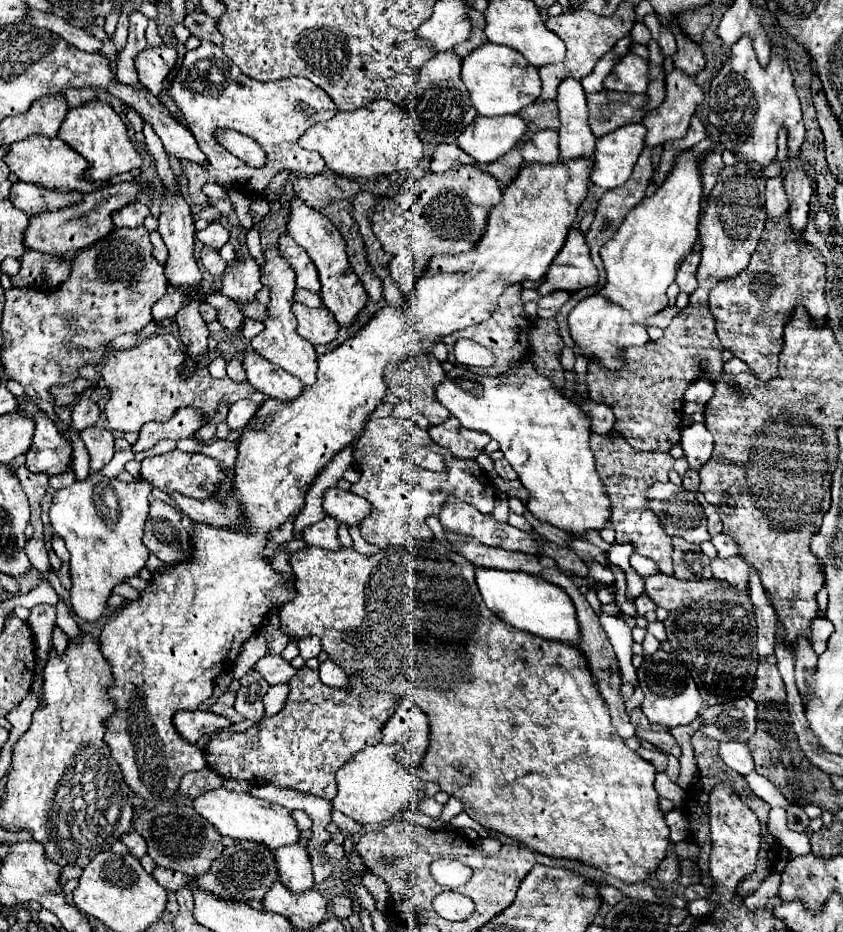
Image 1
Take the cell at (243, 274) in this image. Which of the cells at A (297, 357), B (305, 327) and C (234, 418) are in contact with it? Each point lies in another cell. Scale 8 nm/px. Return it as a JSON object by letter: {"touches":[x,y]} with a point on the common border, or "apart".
{"A":{"touches":[260,278]},"B":"apart","C":"apart"}

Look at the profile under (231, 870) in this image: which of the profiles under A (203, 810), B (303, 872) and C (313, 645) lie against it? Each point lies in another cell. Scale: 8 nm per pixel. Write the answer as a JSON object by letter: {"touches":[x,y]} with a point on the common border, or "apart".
{"A":{"touches":[255,841]},"B":{"touches":[276,865]},"C":"apart"}

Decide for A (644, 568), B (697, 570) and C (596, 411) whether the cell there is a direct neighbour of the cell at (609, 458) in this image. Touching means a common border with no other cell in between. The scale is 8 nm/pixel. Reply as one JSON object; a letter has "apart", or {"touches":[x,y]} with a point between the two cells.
{"A":{"touches":[650,559]},"B":{"touches":[671,556]},"C":{"touches":[601,433]}}

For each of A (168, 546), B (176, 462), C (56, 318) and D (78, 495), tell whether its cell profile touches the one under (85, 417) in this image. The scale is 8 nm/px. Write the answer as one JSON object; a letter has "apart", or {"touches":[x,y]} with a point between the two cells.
{"A":"apart","B":"apart","C":{"touches":[71,419]},"D":"apart"}

